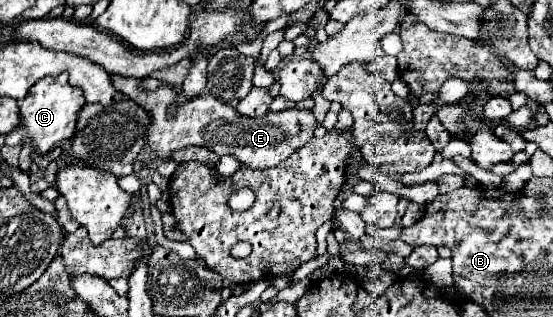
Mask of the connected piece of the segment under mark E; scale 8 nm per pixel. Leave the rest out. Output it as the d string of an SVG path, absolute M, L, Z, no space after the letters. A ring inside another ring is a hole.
M111 74L113 88L135 104L145 108L151 116L151 126L147 130L147 140L151 150L159 158L169 158L171 152L185 146L205 146L217 154L231 154L243 166L253 170L271 168L287 160L297 148L305 146L317 128L313 112L307 110L283 110L283 112L267 112L261 118L245 118L233 106L217 100L215 96L195 96L187 100L177 92L177 88L163 84L157 90L149 92L141 86L139 78L125 78L119 74ZM169 106L175 106L175 116L169 114Z

